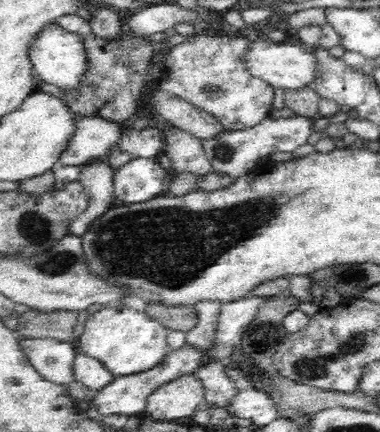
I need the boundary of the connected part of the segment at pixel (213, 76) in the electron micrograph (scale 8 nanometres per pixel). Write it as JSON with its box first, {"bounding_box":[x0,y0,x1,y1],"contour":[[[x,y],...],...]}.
{"bounding_box":[159,36,273,132],"contour":[[[193,36],[185,38],[183,44],[175,46],[167,58],[165,68],[159,78],[159,90],[195,106],[219,122],[225,124],[227,132],[247,130],[269,118],[273,110],[273,88],[253,78],[245,72],[241,56],[247,52],[249,38],[231,38],[231,36]]]}

